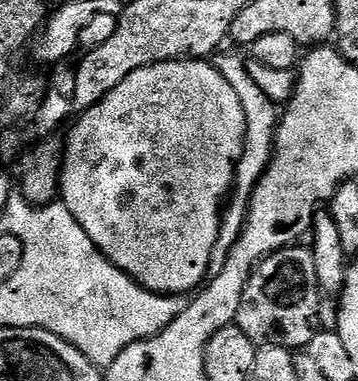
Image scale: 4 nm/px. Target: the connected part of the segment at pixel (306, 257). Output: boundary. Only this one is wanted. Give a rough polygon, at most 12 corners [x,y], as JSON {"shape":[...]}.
{"shape":[[283,247],[251,272],[236,325],[305,348],[322,297],[315,257]]}

